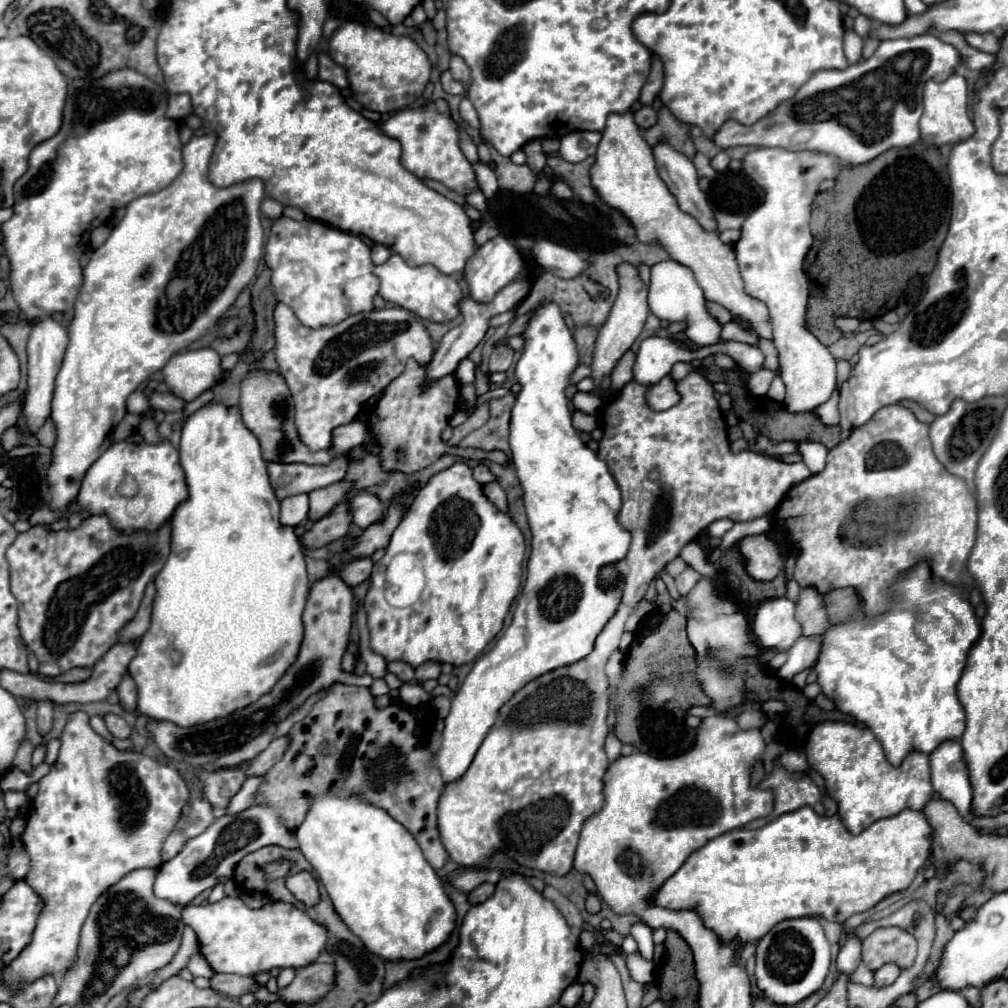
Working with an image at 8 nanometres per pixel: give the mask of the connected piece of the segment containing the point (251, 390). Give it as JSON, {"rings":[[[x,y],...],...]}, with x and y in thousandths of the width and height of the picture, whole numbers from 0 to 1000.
{"rings":[[[249,369],[241,381],[239,381],[239,413],[243,423],[255,433],[259,440],[261,454],[265,458],[301,458],[301,460],[324,460],[328,458],[330,450],[328,446],[320,448],[309,448],[295,431],[295,425],[291,421],[293,405],[287,391],[287,385],[283,377],[277,371],[265,371],[265,369]]]}

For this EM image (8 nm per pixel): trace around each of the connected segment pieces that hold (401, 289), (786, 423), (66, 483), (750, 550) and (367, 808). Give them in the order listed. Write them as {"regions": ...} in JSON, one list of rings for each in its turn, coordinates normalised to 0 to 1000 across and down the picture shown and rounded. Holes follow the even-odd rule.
{"regions":[[[[390,252],[382,262],[372,264],[372,274],[378,280],[378,286],[376,286],[378,296],[382,296],[384,300],[390,300],[402,308],[408,308],[410,312],[418,313],[420,317],[443,321],[457,312],[455,300],[459,298],[459,290],[457,290],[453,276],[439,274],[426,262],[410,266],[396,252]]],[[[725,369],[725,391],[727,391],[727,407],[729,411],[743,419],[743,421],[749,421],[749,429],[751,431],[757,431],[761,433],[767,440],[775,438],[775,437],[785,437],[785,438],[814,438],[818,444],[828,444],[832,440],[832,423],[818,423],[811,411],[785,411],[779,407],[777,401],[773,399],[767,399],[763,395],[749,395],[749,393],[743,393],[737,383],[735,383],[735,377],[731,371]]],[[[203,133],[203,135],[189,137],[182,145],[182,169],[180,169],[180,173],[166,187],[134,196],[124,206],[122,218],[112,226],[106,240],[92,250],[88,262],[82,266],[82,282],[80,282],[80,288],[78,288],[78,294],[76,294],[76,300],[74,300],[72,319],[68,321],[68,343],[66,343],[66,349],[64,349],[64,355],[63,355],[63,363],[57,371],[55,393],[53,393],[53,401],[51,401],[51,419],[57,425],[57,437],[55,437],[53,450],[51,450],[51,460],[49,460],[49,466],[47,466],[47,476],[49,476],[49,500],[47,502],[53,508],[64,508],[68,504],[68,500],[78,490],[78,484],[80,484],[80,478],[82,478],[82,472],[84,472],[86,464],[112,440],[110,429],[122,417],[122,413],[126,411],[124,399],[126,399],[128,391],[132,391],[136,387],[136,383],[148,371],[160,367],[172,351],[176,351],[178,347],[182,347],[188,341],[191,341],[193,337],[197,337],[225,310],[225,306],[233,300],[235,292],[251,278],[253,268],[257,264],[257,258],[261,256],[261,224],[259,224],[259,208],[257,208],[257,202],[263,196],[261,181],[259,179],[247,179],[247,181],[231,183],[227,187],[215,187],[209,181],[205,181],[205,165],[207,165],[207,157],[211,153],[211,147],[213,147],[213,139],[215,139],[213,133]],[[160,294],[164,294],[164,325],[162,327],[156,323],[156,306],[158,306],[156,300],[158,300]],[[180,319],[182,319],[180,327],[170,327],[170,321],[180,321]]],[[[761,530],[735,536],[735,548],[741,554],[741,567],[749,575],[767,575],[775,565],[775,542]]],[[[316,790],[311,794],[303,815],[297,819],[297,823],[293,825],[295,835],[297,835],[297,843],[301,845],[301,849],[309,855],[309,859],[313,861],[313,865],[316,867],[316,873],[320,875],[320,879],[324,879],[324,887],[330,893],[332,905],[338,909],[338,913],[344,917],[344,921],[348,921],[348,925],[352,925],[352,929],[356,929],[360,933],[360,937],[364,937],[366,944],[372,944],[372,948],[380,948],[382,954],[398,954],[398,952],[416,952],[426,944],[432,944],[436,938],[439,938],[445,931],[447,925],[451,923],[451,915],[453,915],[453,907],[451,907],[451,899],[447,897],[445,889],[441,887],[439,881],[439,873],[434,869],[434,865],[424,857],[418,841],[414,839],[412,831],[394,815],[390,813],[382,804],[372,802],[368,798],[358,796],[356,792],[334,792],[334,790]]]]}

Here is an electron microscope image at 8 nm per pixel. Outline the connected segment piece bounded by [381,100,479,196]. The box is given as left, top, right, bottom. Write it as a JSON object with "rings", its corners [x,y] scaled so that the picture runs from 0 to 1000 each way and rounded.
{"rings":[[[441,99],[426,101],[420,107],[396,109],[394,113],[390,113],[378,125],[378,129],[384,135],[394,137],[398,141],[400,165],[404,169],[408,169],[412,175],[434,179],[434,181],[441,183],[445,188],[449,188],[457,194],[463,194],[463,192],[475,188],[469,165],[465,163],[461,153],[457,151],[455,129],[453,129],[453,123],[451,123],[449,115],[447,115],[445,103]]]}

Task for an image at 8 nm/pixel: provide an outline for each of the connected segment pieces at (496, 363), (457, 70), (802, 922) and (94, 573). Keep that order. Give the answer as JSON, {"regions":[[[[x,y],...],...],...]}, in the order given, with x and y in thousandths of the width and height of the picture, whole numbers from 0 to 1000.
{"regions":[[[[503,341],[493,343],[485,355],[485,367],[487,369],[503,369],[503,365],[507,361],[509,361],[509,347]]],[[[451,54],[447,56],[445,69],[447,69],[449,77],[455,79],[455,81],[459,81],[459,83],[463,83],[467,79],[467,69],[463,67],[463,63],[461,63],[461,60],[457,56],[451,56]]],[[[809,911],[777,913],[769,921],[765,921],[751,937],[751,980],[765,996],[789,998],[811,982],[814,982],[822,966],[822,954],[822,935],[816,927],[814,917]]],[[[88,512],[74,526],[49,528],[33,522],[17,530],[7,546],[11,587],[21,597],[19,625],[27,643],[39,653],[39,669],[57,671],[74,661],[90,663],[116,639],[116,627],[136,607],[146,577],[162,563],[168,538],[168,518],[154,528],[126,532],[110,524],[106,512]]]]}

